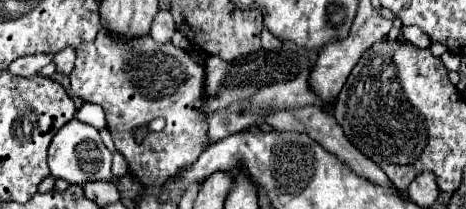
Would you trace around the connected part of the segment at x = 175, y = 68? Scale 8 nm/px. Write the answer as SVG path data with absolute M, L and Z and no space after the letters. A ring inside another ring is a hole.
M97 34L95 42L85 42L85 46L77 50L75 68L69 78L71 78L71 90L79 98L103 106L107 114L107 128L113 136L117 150L127 158L133 176L141 180L145 188L163 186L169 176L193 164L209 144L205 142L205 118L199 112L201 82L205 78L203 66L195 64L183 50L175 48L173 44L165 44L165 46L155 44L151 36L139 38L137 42L113 42L113 38L105 38L105 34ZM155 118L165 118L165 128L161 132L149 132L147 138L141 144L137 144L133 140L133 130L149 124Z

